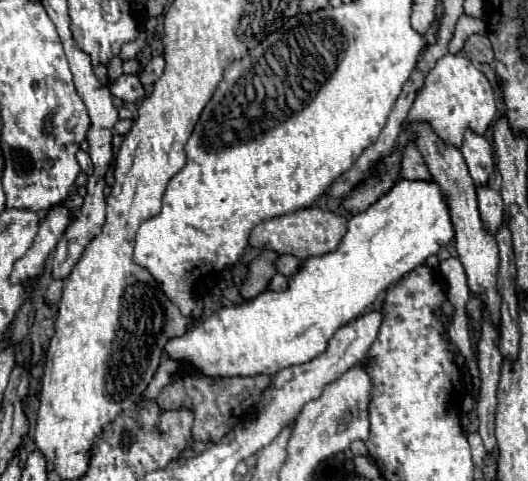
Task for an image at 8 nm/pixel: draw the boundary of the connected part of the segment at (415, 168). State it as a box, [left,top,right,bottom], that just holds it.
[399,141,431,181]

